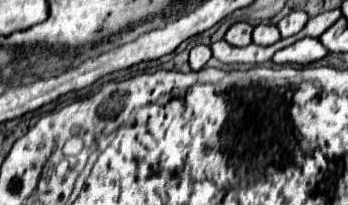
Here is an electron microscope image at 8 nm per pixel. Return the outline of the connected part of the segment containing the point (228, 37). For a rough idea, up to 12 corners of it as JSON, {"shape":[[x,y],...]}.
{"shape":[[235,23],[225,33],[225,41],[233,47],[251,43],[253,27]]}

